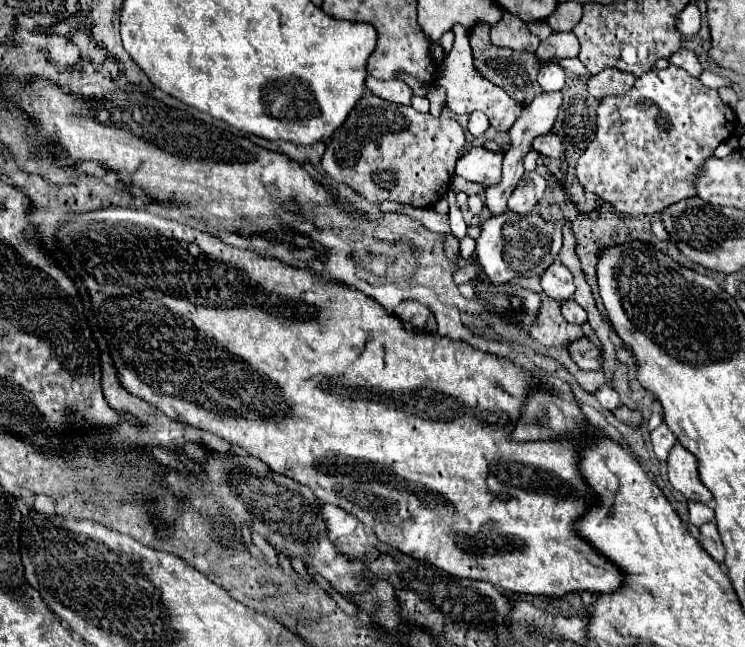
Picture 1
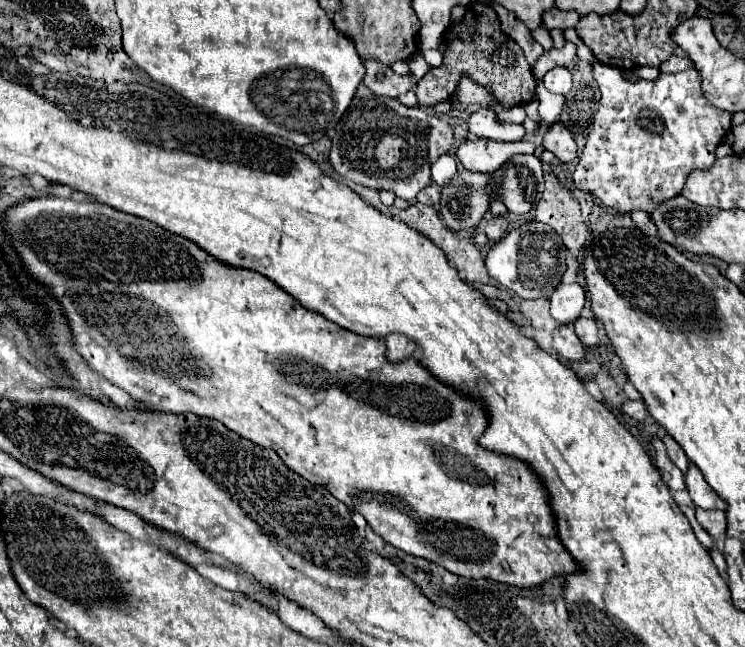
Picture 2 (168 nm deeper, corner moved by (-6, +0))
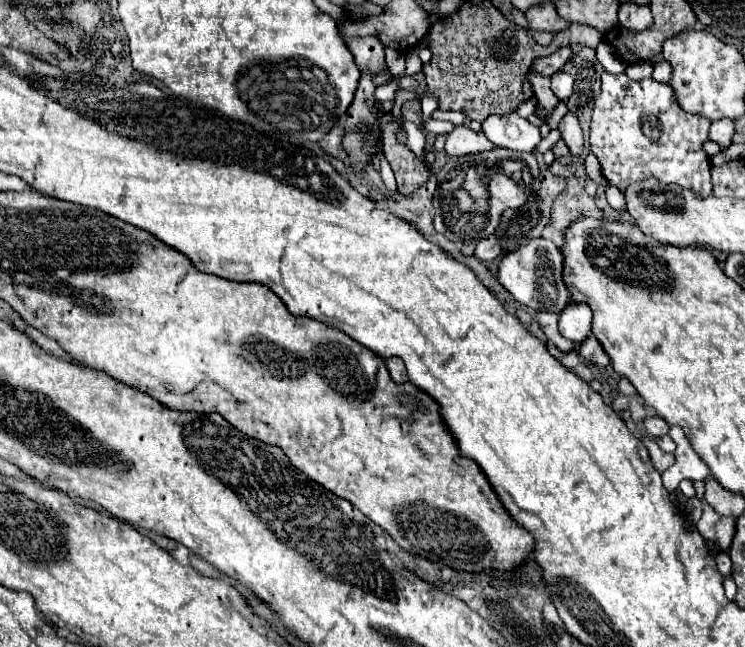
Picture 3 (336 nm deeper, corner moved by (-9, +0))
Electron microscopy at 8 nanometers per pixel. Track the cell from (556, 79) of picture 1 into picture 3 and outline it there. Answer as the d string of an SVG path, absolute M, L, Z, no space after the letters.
M556 72L550 76L550 80L552 80L552 92L556 94L558 100L566 100L572 94L574 80L568 72Z

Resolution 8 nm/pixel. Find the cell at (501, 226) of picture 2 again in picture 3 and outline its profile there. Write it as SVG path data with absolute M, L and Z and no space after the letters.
M492 234L492 236L488 236L488 238L484 238L484 240L480 240L480 242L476 244L476 252L474 252L474 254L476 254L480 260L490 262L490 260L494 260L496 256L500 256L500 252L502 252L500 240Z

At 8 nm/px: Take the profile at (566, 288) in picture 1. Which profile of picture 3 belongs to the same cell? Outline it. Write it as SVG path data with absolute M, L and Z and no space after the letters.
M570 302L560 312L560 334L576 344L590 336L592 310L584 306L584 302Z

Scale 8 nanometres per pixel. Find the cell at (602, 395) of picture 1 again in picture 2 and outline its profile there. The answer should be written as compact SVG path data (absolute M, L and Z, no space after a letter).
M627 400L627 402L621 406L621 412L627 414L627 416L631 416L635 422L645 422L645 418L647 418L647 408L645 408L645 404L643 404L641 400L639 400L639 402Z

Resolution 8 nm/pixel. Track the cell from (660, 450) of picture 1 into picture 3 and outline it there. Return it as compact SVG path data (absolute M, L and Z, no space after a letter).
M670 426L668 434L676 442L675 463L661 474L663 484L668 492L677 489L684 479L704 480L706 476L710 476L708 466L696 456L696 452L692 450L682 428Z

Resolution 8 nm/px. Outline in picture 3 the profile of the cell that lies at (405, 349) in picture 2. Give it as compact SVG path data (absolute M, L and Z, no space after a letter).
M390 358L390 360L386 360L386 366L388 366L388 372L390 372L390 376L392 376L394 382L402 384L402 382L408 380L406 366L404 366L404 360L402 358Z

